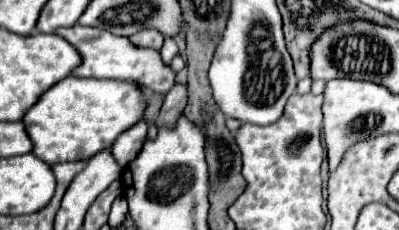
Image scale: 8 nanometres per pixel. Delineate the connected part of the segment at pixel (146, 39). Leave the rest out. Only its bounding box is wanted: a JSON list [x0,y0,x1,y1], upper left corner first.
[130,29,164,49]

